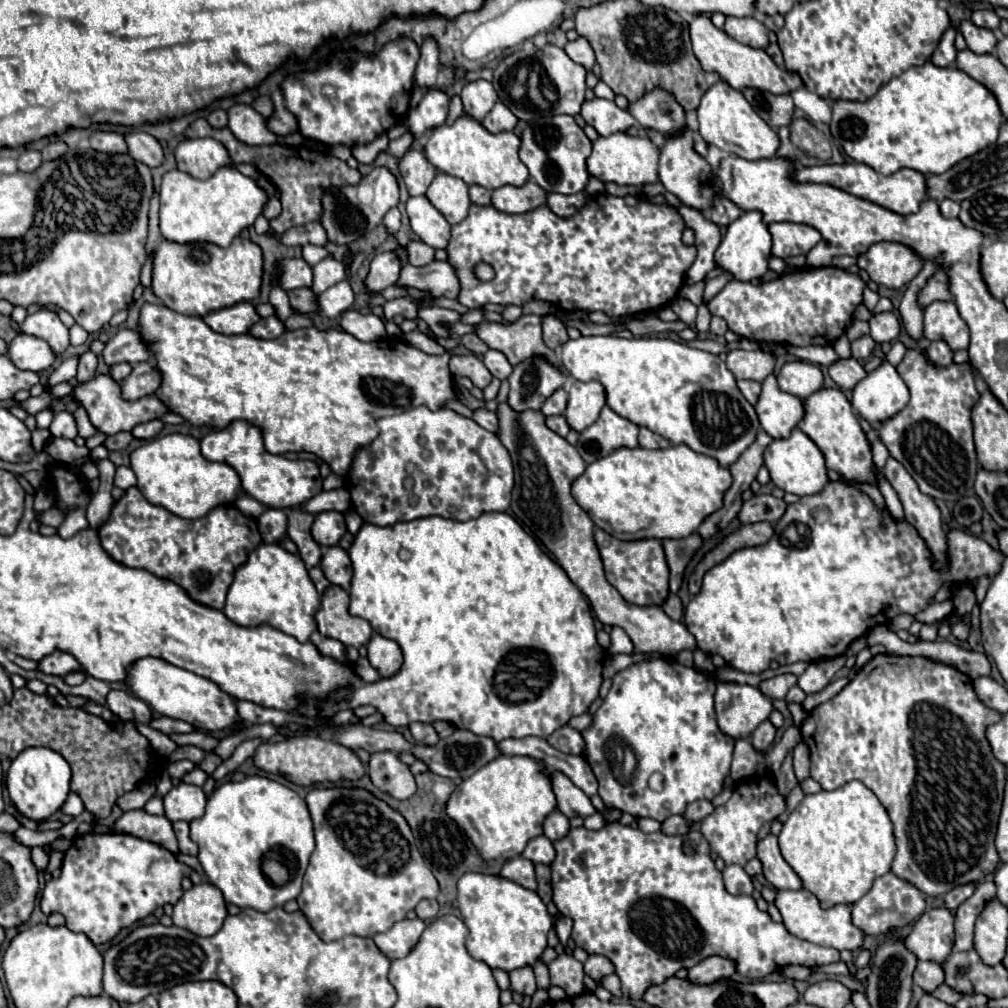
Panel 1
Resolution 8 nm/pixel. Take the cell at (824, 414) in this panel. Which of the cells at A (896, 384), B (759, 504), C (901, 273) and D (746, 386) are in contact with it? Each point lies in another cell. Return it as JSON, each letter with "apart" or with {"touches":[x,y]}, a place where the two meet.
{"A":{"touches":[852,406]},"B":"apart","C":"apart","D":"apart"}

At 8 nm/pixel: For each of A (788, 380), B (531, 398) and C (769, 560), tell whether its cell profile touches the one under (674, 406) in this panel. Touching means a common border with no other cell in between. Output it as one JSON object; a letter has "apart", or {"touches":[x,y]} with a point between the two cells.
{"A":"apart","B":{"touches":[566,372]},"C":"apart"}

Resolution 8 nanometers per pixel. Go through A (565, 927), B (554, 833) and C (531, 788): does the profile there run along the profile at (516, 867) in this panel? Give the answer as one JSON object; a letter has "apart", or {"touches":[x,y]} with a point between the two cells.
{"A":"apart","B":"apart","C":{"touches":[511,857]}}

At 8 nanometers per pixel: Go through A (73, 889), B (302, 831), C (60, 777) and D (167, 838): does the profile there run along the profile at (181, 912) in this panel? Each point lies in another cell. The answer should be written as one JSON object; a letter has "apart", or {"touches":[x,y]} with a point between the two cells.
{"A":{"touches":[178,898]},"B":{"touches":[218,889]},"C":"apart","D":"apart"}

